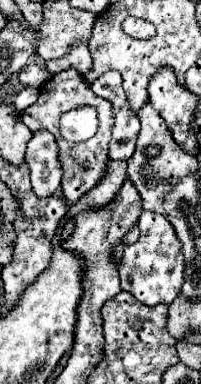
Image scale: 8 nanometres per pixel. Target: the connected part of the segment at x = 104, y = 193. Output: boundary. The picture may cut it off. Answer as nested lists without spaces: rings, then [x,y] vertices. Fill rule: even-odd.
[[[111,162],[109,172],[103,176],[101,184],[97,184],[97,188],[89,190],[77,204],[69,206],[65,220],[71,220],[81,210],[97,210],[97,208],[105,208],[107,204],[111,204],[111,200],[115,200],[115,196],[119,194],[121,186],[127,178],[125,172],[127,172],[127,162]]]

